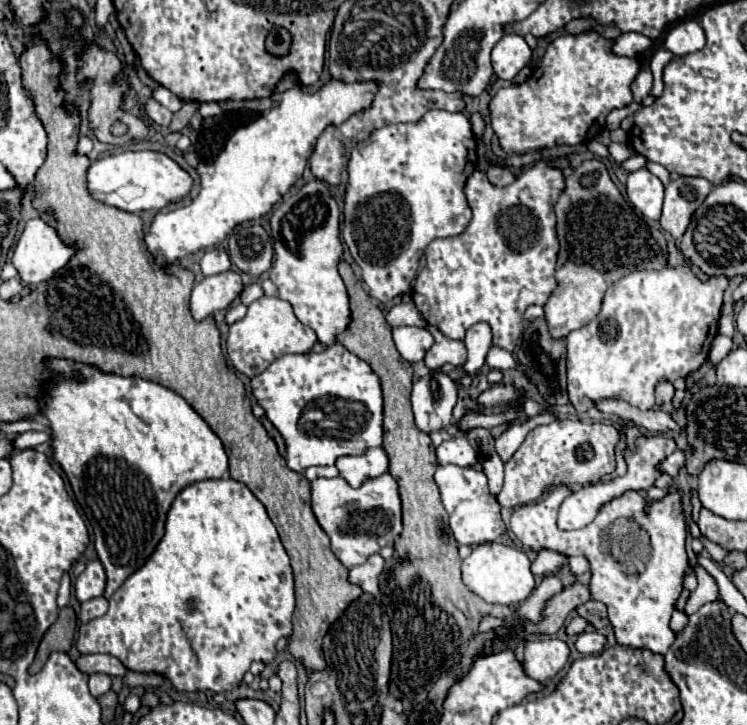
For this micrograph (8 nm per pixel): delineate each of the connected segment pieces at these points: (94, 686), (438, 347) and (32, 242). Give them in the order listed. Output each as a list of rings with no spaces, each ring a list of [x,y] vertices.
[[[90,675],[90,693],[94,695],[94,697],[100,697],[100,695],[104,695],[108,689],[112,687],[112,679],[110,679],[110,675]]]
[[[428,327],[436,343],[430,348],[424,358],[426,366],[430,370],[441,368],[444,363],[452,363],[455,367],[464,363],[464,345],[458,341],[450,341],[444,337],[436,327]]]
[[[36,217],[36,219],[30,219],[26,223],[24,233],[22,233],[22,237],[16,243],[16,249],[14,249],[14,255],[12,255],[12,263],[18,269],[20,279],[24,283],[38,285],[38,283],[48,281],[50,277],[54,277],[72,259],[74,253],[76,253],[76,249],[70,247],[70,245],[66,245],[62,241],[62,237],[58,237],[58,231],[54,227],[46,225],[46,221],[42,221],[40,217]]]

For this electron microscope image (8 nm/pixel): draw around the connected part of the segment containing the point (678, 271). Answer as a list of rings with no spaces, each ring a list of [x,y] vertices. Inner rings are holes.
[[[666,267],[662,271],[636,271],[636,273],[630,273],[630,275],[622,277],[620,281],[616,281],[608,289],[608,295],[604,295],[604,303],[602,303],[602,309],[600,309],[598,317],[594,317],[588,325],[572,331],[566,337],[566,345],[568,345],[568,361],[566,361],[566,367],[568,367],[568,397],[570,397],[570,403],[578,411],[586,411],[586,409],[594,407],[594,403],[598,399],[612,397],[612,399],[624,399],[624,401],[628,401],[630,405],[634,405],[634,407],[638,407],[642,411],[644,409],[652,409],[654,407],[654,385],[660,379],[676,381],[678,377],[686,377],[688,373],[696,371],[706,361],[706,357],[710,353],[710,343],[712,343],[712,339],[716,337],[716,331],[718,331],[722,295],[724,295],[724,289],[728,287],[728,283],[730,283],[730,277],[706,277],[706,281],[702,281],[690,267]]]

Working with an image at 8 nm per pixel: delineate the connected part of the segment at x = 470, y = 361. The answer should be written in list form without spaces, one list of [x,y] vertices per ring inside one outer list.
[[[476,323],[476,325],[472,325],[468,329],[468,333],[466,333],[464,343],[466,343],[466,349],[468,349],[468,359],[462,365],[462,369],[466,373],[476,373],[484,365],[486,353],[492,347],[490,325],[488,323]]]

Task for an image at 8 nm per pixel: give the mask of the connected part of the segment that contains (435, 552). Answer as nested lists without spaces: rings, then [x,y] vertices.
[[[340,259],[338,273],[348,289],[352,311],[350,325],[338,335],[338,343],[368,361],[380,377],[384,395],[384,451],[390,457],[390,475],[398,481],[402,497],[404,529],[394,543],[394,555],[386,561],[380,577],[380,601],[390,617],[394,637],[390,695],[404,703],[418,703],[428,697],[428,691],[438,681],[442,669],[452,665],[458,657],[460,645],[476,631],[480,619],[484,615],[506,617],[510,609],[482,601],[482,597],[464,585],[458,545],[450,533],[446,509],[442,509],[440,491],[434,481],[438,469],[436,449],[430,437],[416,427],[410,409],[412,367],[396,351],[386,315],[370,301],[350,263]]]

